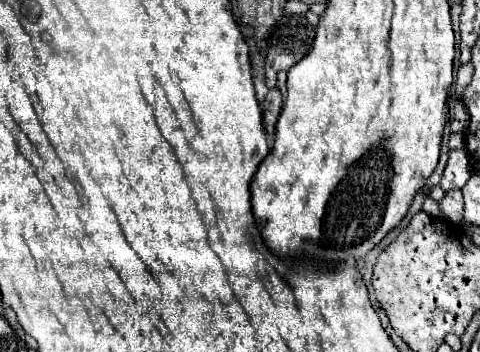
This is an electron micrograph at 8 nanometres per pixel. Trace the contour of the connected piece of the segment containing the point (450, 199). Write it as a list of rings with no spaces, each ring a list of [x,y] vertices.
[[[452,189],[446,193],[446,197],[440,201],[442,207],[442,215],[448,221],[460,223],[462,221],[462,209],[464,209],[464,199],[462,199],[462,191],[460,189]]]

